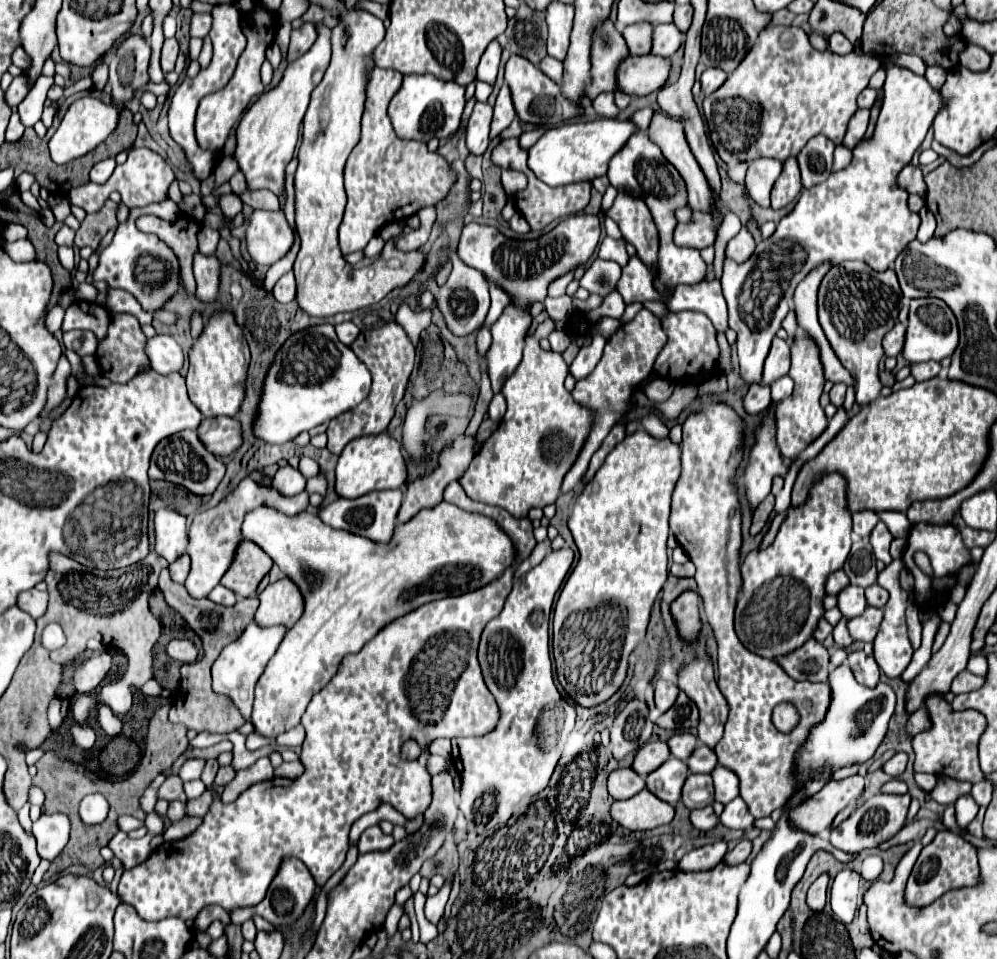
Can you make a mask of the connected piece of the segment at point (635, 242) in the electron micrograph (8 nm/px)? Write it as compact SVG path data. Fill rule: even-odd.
M619 193L613 207L605 215L619 225L625 241L635 247L637 257L653 269L657 265L659 235L645 201L627 193Z

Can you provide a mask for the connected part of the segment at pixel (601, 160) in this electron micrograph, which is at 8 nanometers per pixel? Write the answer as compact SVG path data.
M597 119L593 123L563 123L547 129L537 139L537 143L529 147L527 165L537 179L551 187L593 181L595 177L605 175L609 159L623 147L623 143L629 139L629 135L633 135L633 131L637 131L633 123L615 119Z

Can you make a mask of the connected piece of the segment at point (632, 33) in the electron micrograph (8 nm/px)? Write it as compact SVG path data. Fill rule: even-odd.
M635 23L621 29L631 55L647 55L653 41L653 27L649 23Z

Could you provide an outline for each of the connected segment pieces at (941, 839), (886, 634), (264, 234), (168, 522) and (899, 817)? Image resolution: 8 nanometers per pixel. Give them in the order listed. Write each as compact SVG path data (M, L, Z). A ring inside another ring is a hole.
M939 831L935 835L935 839L921 849L919 859L911 871L909 881L907 881L905 899L909 905L925 907L925 905L933 903L935 899L939 899L945 891L971 887L973 883L977 883L977 875L979 875L977 847L963 841L953 831Z
M895 559L891 565L887 565L879 575L877 575L877 585L881 585L883 589L889 591L889 601L883 609L883 623L881 623L881 629L873 641L873 657L877 661L877 665L881 667L881 671L893 679L893 677L901 677L901 673L905 671L905 667L909 665L911 661L911 655L913 655L913 647L909 643L909 637L907 637L907 623L905 623L905 609L907 605L913 601L913 595L903 591L899 587L899 571L903 569L903 561L901 559Z
M286 192L279 198L282 198L281 211L253 211L247 217L247 251L257 265L273 265L293 245L293 231L289 229L283 215Z
M159 509L155 511L153 519L153 531L155 531L155 551L165 557L169 563L177 559L177 555L185 553L187 543L187 529L185 529L185 517L179 515L173 509Z
M873 795L869 797L849 819L845 819L841 825L831 829L829 841L833 847L843 849L847 853L859 853L863 849L873 849L881 845L883 841L889 841L893 835L897 835L907 817L911 797L909 795Z

